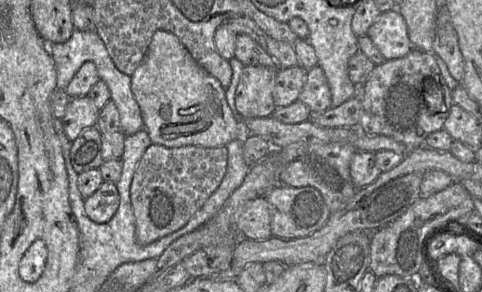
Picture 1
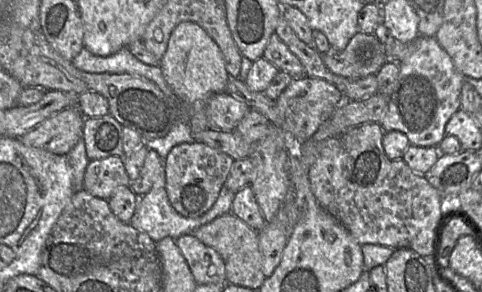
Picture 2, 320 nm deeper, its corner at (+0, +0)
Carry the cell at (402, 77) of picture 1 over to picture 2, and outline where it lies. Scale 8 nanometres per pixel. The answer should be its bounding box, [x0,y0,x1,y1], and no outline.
[379,35,464,147]

